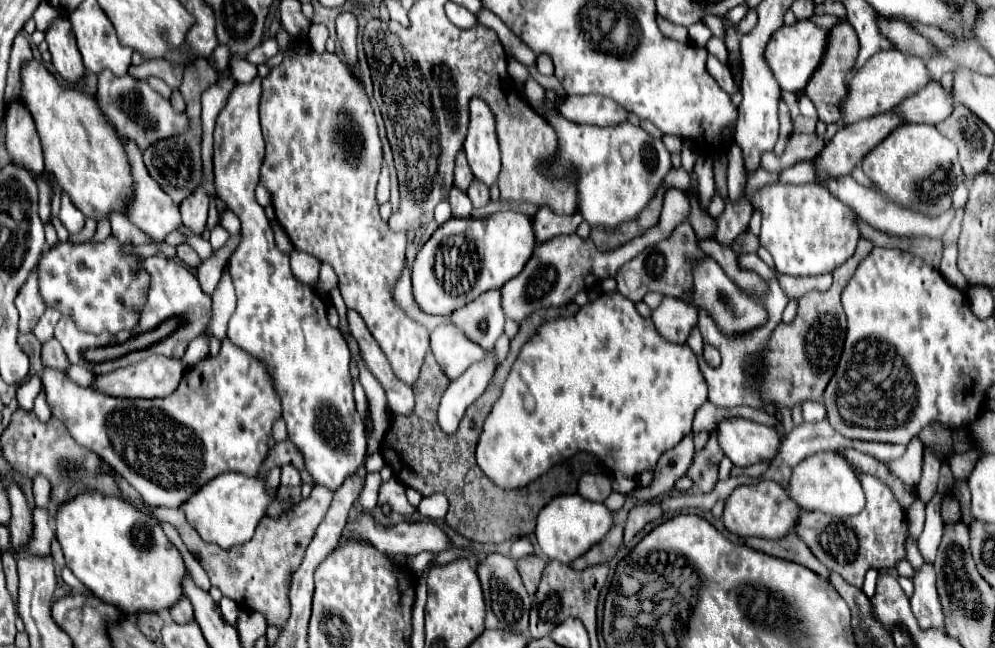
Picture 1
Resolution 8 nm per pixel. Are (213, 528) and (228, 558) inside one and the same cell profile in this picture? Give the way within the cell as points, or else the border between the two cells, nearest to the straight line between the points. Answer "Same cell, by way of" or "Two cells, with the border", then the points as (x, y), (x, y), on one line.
Two cells, with the border (187, 521), (196, 530), (197, 536), (200, 536), (201, 540), (205, 541), (205, 544), (216, 544), (221, 548), (229, 549), (251, 541)

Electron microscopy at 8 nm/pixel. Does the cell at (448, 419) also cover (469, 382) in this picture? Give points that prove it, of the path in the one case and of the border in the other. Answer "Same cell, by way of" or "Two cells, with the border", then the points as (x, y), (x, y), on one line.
Same cell, by way of (455, 398)

